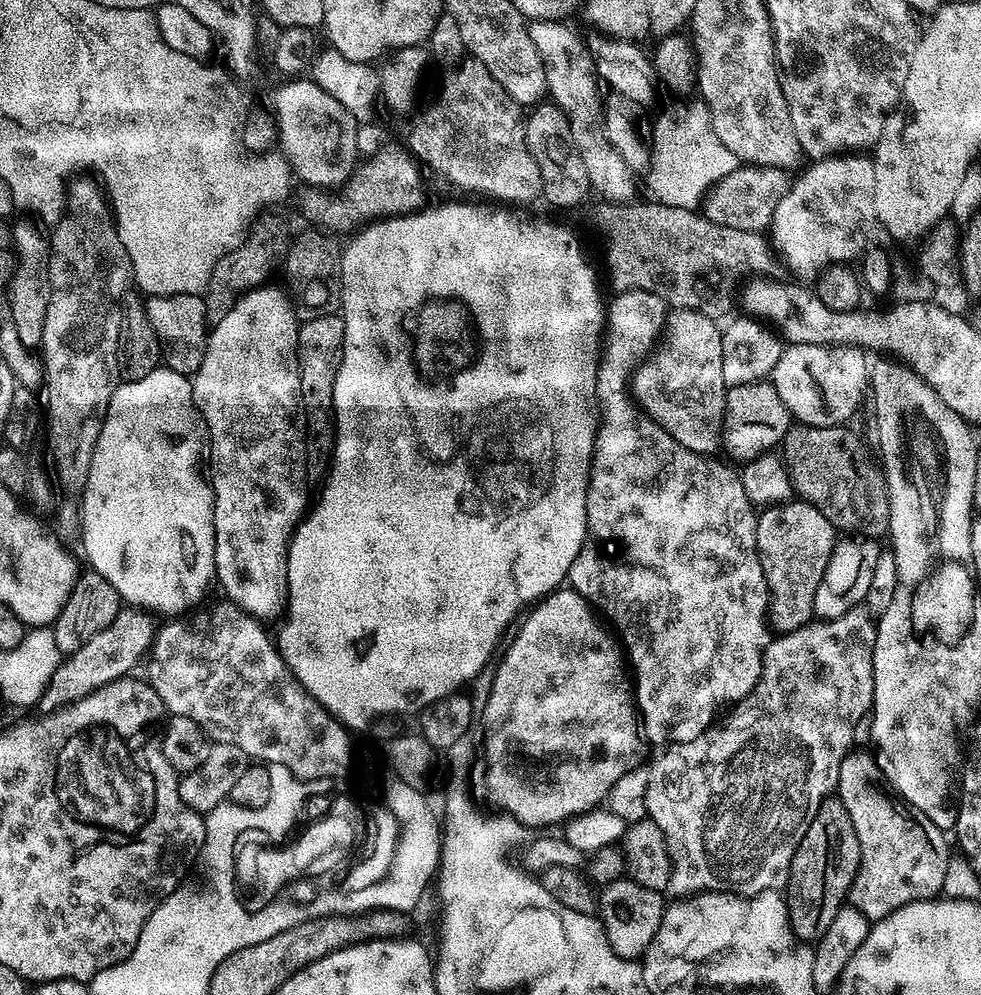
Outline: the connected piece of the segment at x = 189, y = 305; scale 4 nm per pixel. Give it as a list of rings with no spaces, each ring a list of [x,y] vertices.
[[[200,294],[148,296],[142,305],[160,343],[163,363],[178,374],[189,378],[195,376],[202,366],[202,358],[210,335],[205,297]]]

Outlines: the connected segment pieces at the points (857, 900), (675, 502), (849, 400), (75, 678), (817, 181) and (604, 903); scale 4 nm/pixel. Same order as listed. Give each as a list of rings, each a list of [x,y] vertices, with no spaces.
[[[856,751],[846,754],[836,783],[861,846],[860,868],[846,900],[869,922],[875,922],[910,902],[939,897],[944,890],[950,848],[940,848],[941,836],[936,836],[940,828],[932,828],[934,822],[916,824],[916,812],[886,791],[875,755]]]
[[[606,374],[603,382],[596,382],[596,399],[598,401],[598,427],[596,445],[592,451],[592,469],[588,475],[588,497],[586,498],[588,536],[584,540],[578,558],[574,558],[574,566],[568,572],[567,583],[572,591],[583,596],[593,609],[603,613],[610,624],[610,619],[612,619],[611,627],[618,633],[626,653],[627,663],[634,673],[634,699],[639,715],[642,717],[643,735],[649,741],[672,742],[677,738],[691,737],[697,730],[708,728],[718,716],[716,707],[719,704],[731,706],[737,700],[750,694],[751,688],[756,685],[762,674],[764,651],[770,639],[770,625],[767,621],[768,587],[766,578],[762,574],[760,552],[756,548],[758,512],[746,498],[746,490],[742,490],[742,482],[735,467],[727,468],[726,465],[712,460],[716,458],[686,450],[686,446],[670,438],[670,434],[660,429],[660,426],[650,417],[641,415],[641,410],[636,407],[629,389],[617,376]]]
[[[789,343],[780,353],[770,382],[775,386],[778,398],[788,407],[788,415],[793,421],[810,428],[844,426],[859,410],[860,403],[863,400],[865,403],[870,388],[867,358],[858,348]]]
[[[131,606],[121,607],[120,613],[114,618],[114,622],[110,622],[110,626],[106,626],[106,630],[102,630],[98,634],[94,634],[94,638],[90,638],[90,642],[86,642],[79,648],[77,652],[71,653],[52,675],[42,694],[38,708],[41,713],[47,714],[55,711],[57,708],[63,707],[65,704],[72,704],[75,700],[86,698],[86,694],[90,694],[94,690],[98,690],[102,686],[106,686],[115,680],[123,680],[129,675],[128,672],[140,659],[145,659],[146,653],[151,649],[154,639],[154,627],[152,628],[153,617],[149,613]]]
[[[843,154],[827,160],[818,160],[807,166],[809,168],[805,167],[797,180],[795,178],[791,181],[787,194],[782,198],[782,202],[778,202],[778,210],[774,210],[770,247],[779,263],[781,260],[798,279],[812,282],[825,268],[832,264],[848,264],[865,251],[864,243],[868,240],[868,231],[876,224],[874,166],[871,159],[864,154]]]
[[[621,878],[603,885],[598,892],[598,916],[612,949],[622,958],[639,961],[647,952],[658,926],[662,926],[666,896],[664,892],[646,890],[632,880]]]

